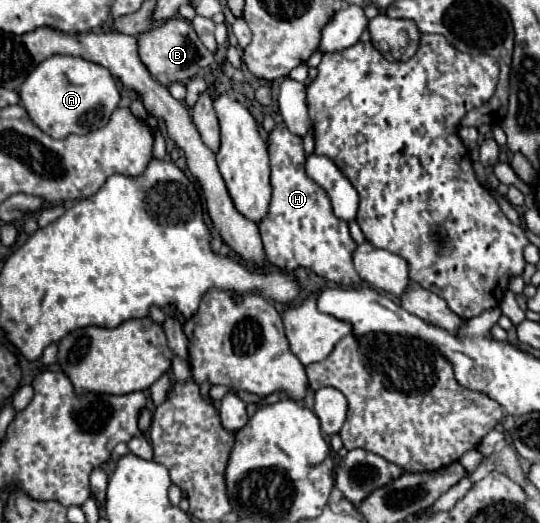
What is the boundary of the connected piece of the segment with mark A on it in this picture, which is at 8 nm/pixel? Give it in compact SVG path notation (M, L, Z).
M50 56L40 62L20 88L20 100L30 120L52 138L88 134L100 130L120 102L120 92L112 74L94 62L76 56Z

